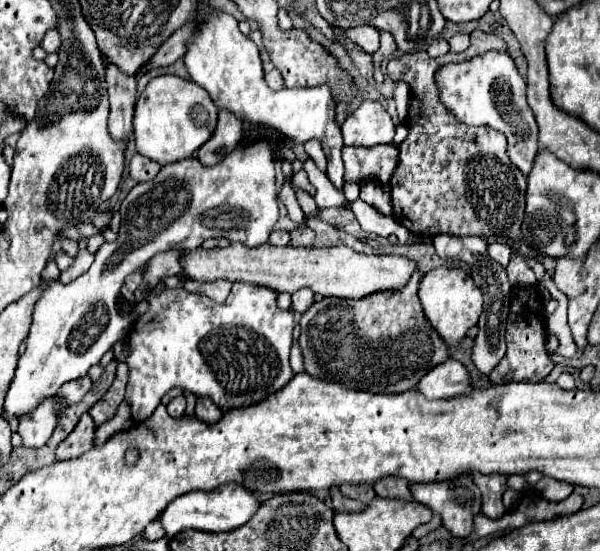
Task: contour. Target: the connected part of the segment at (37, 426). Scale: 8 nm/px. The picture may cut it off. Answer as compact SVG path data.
M49 398L39 406L39 410L33 410L33 414L21 418L17 432L21 434L25 448L41 448L49 440L57 424L55 410L57 404L53 402L53 398Z

